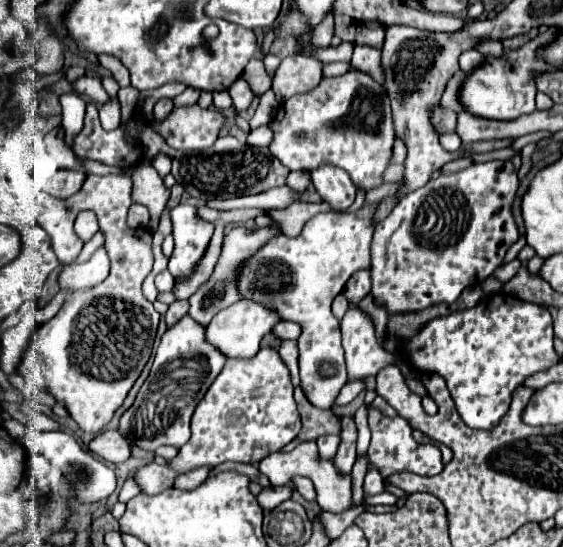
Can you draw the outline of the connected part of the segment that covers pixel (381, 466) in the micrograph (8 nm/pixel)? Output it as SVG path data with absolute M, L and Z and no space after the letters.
M366 406L366 410L368 410L368 424L372 430L372 442L368 448L368 458L372 460L372 464L380 470L380 474L384 478L398 474L398 472L412 472L418 476L436 476L444 470L442 454L440 454L438 446L414 442L412 426L402 416L388 418L378 408L372 408L372 406Z

